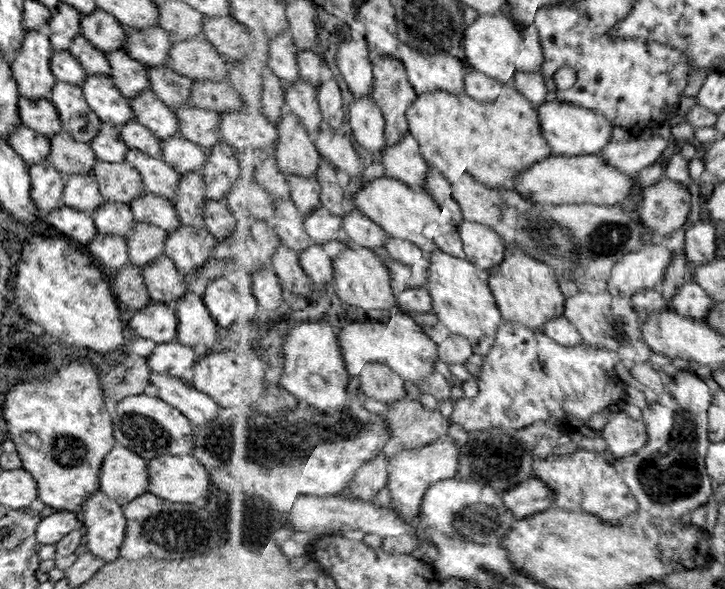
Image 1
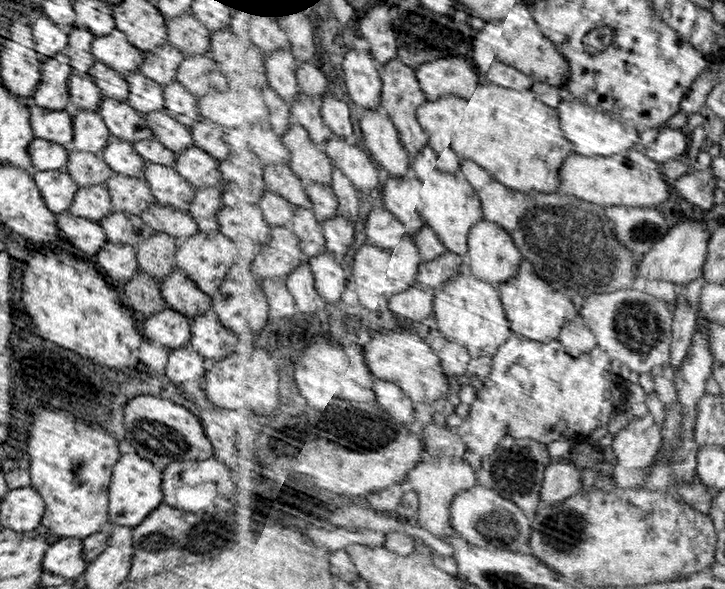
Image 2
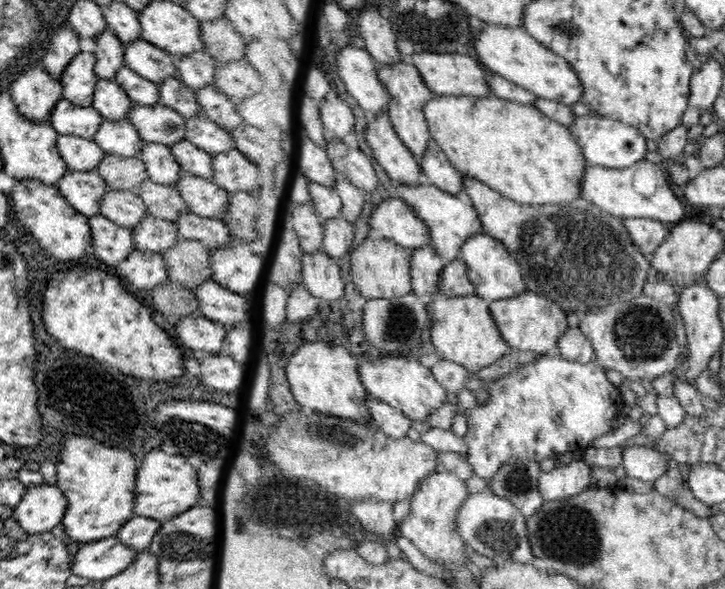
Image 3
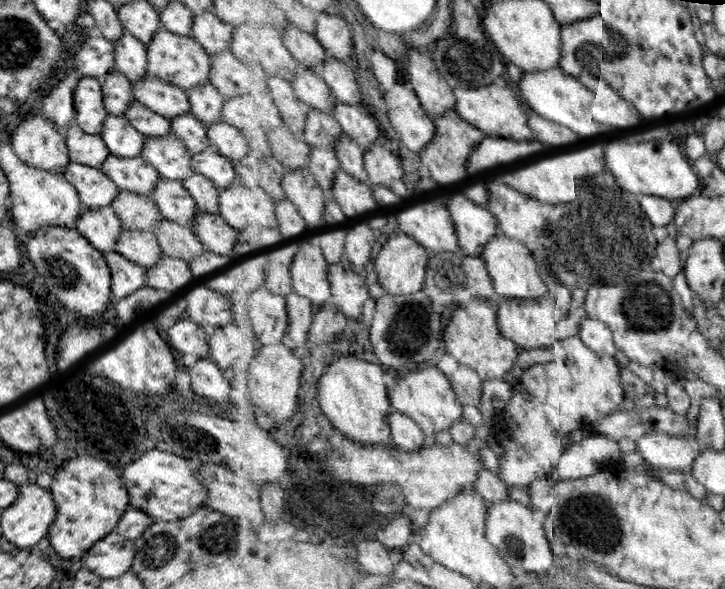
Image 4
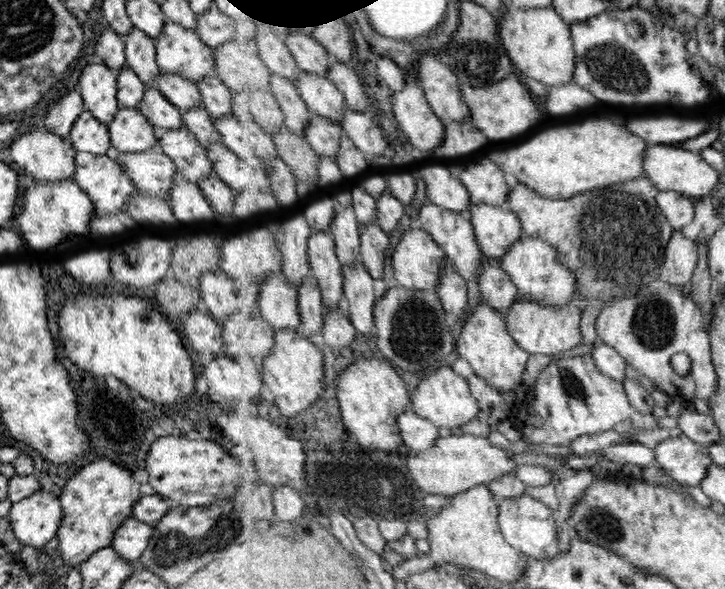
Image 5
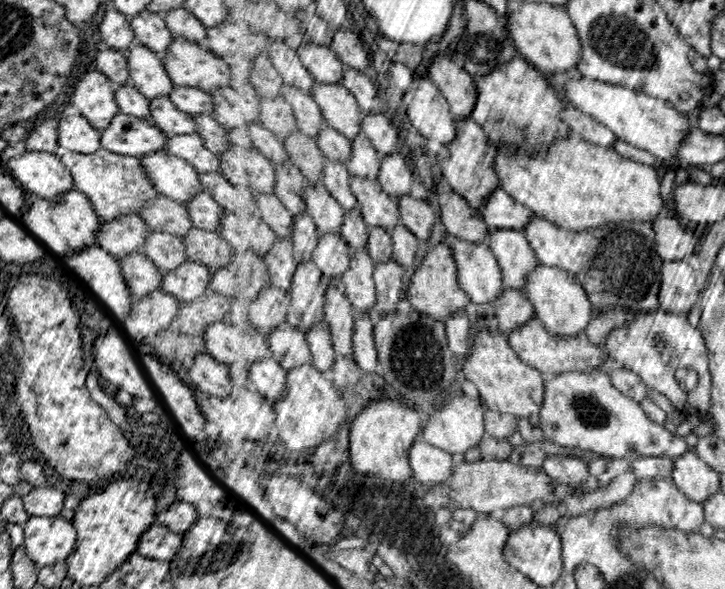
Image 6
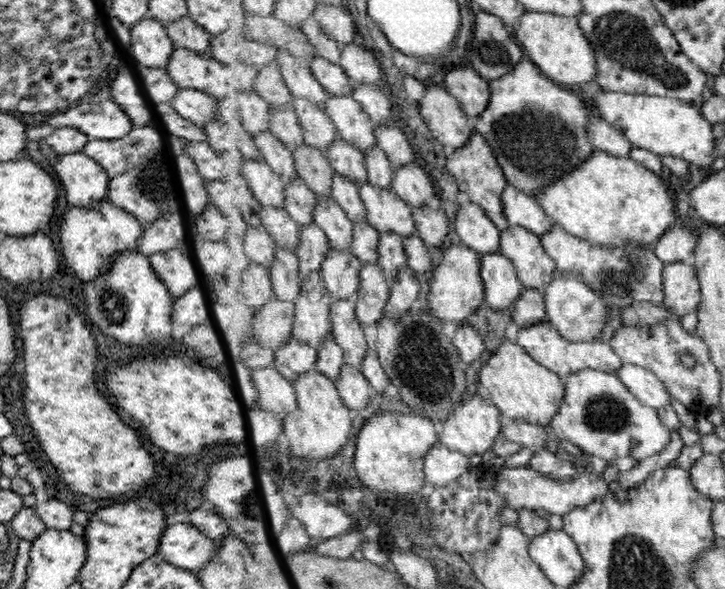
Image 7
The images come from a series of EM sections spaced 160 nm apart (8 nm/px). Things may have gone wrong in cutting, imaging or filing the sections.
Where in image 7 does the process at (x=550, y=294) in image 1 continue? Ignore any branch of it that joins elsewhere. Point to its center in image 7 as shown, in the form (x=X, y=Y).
(x=563, y=357)

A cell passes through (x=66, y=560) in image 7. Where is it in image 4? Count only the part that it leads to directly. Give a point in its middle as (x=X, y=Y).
(x=24, y=524)

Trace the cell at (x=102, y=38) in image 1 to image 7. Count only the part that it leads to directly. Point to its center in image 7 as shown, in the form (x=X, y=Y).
(x=191, y=104)

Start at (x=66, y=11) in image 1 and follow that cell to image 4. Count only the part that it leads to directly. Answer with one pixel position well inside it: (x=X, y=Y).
(x=116, y=93)

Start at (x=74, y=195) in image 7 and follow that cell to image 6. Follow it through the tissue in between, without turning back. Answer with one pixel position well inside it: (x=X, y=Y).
(x=41, y=173)

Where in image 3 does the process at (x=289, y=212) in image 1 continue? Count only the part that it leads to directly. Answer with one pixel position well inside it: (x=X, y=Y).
(x=311, y=230)

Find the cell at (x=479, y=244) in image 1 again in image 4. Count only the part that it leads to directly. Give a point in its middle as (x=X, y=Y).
(x=515, y=271)

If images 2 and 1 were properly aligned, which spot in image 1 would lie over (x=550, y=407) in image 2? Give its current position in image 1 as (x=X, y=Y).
(x=554, y=404)

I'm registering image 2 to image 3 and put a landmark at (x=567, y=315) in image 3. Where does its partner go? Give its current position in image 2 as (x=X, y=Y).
(x=577, y=307)

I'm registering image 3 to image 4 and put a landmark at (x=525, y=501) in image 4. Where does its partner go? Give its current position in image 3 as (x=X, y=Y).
(x=519, y=496)

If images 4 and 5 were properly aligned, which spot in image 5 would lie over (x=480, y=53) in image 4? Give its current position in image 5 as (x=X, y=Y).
(x=478, y=46)

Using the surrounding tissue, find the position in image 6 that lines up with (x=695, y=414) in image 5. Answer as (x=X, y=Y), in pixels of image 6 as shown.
(x=698, y=428)

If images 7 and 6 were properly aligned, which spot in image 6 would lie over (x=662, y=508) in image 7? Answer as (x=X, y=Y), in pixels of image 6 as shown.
(x=661, y=511)

